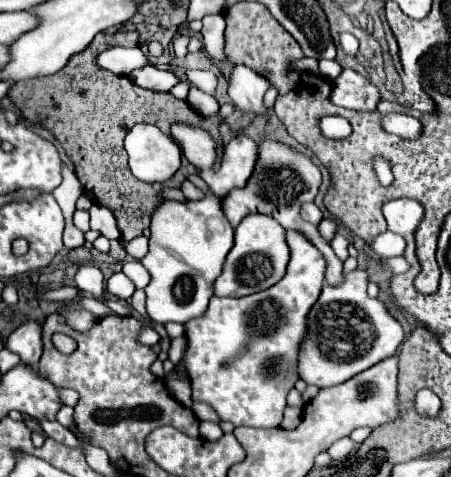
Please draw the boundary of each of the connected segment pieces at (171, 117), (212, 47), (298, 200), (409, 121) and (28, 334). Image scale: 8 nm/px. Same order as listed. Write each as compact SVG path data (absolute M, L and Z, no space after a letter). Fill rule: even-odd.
M102 31L82 53L72 57L60 73L20 81L8 91L10 101L20 111L26 109L28 101L28 127L36 129L40 125L42 129L48 129L62 145L66 155L72 159L76 177L82 183L84 191L90 193L98 205L108 207L116 215L122 239L134 239L144 233L144 229L150 225L154 207L162 201L160 189L164 187L138 181L130 173L124 149L126 131L130 131L136 123L156 123L156 127L160 129L170 129L170 125L174 123L218 129L216 117L198 115L186 101L176 99L172 93L146 91L138 87L130 77L106 73L106 69L98 69L98 63L94 63L94 57L110 47L138 47L138 39L138 31ZM94 133L98 133L98 153L94 153Z
M206 15L202 19L203 49L216 63L230 63L224 53L225 18L222 15Z
M266 139L258 147L258 163L256 163L254 175L250 177L250 181L246 183L244 189L234 189L224 197L222 209L224 209L226 217L230 219L232 227L236 227L250 213L264 213L264 215L274 217L284 229L302 231L326 257L326 263L328 263L326 283L332 285L332 271L342 271L342 261L334 255L330 243L324 237L320 237L318 229L300 217L300 205L306 201L314 201L320 185L322 185L322 173L306 155L302 155L296 149L282 145L278 141Z
M392 113L381 119L383 129L389 133L396 134L404 139L416 139L421 133L421 123L418 119Z
M24 323L10 333L6 349L16 353L24 365L38 365L42 355L42 329L36 323Z

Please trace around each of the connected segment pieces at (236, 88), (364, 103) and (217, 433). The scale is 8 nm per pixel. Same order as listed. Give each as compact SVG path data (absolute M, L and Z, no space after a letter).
M236 65L230 77L228 95L236 105L236 109L260 115L268 121L268 107L262 101L268 87L270 87L268 79L264 79L246 65Z
M344 69L332 83L330 101L346 109L374 111L380 101L380 91L370 79L362 77L358 71Z
M202 421L202 423L200 423L200 435L202 435L204 439L216 441L216 439L220 439L224 433L222 433L220 425L216 425L216 423L208 423L208 421Z

